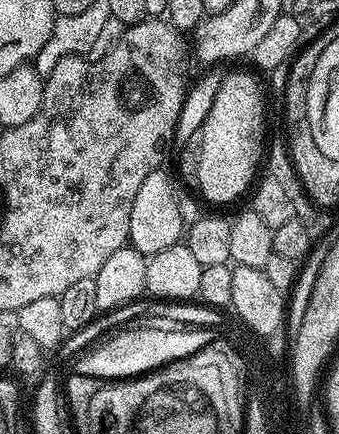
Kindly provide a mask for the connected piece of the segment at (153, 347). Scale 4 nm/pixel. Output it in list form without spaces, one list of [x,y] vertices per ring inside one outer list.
[[[125,327],[106,336],[104,340],[94,344],[88,351],[82,352],[72,362],[74,365],[71,369],[73,373],[79,375],[104,379],[136,379],[142,375],[160,371],[173,361],[182,361],[202,352],[208,346],[205,344],[212,339],[213,335],[215,335],[213,329],[192,327],[187,327],[183,331],[135,330]]]

